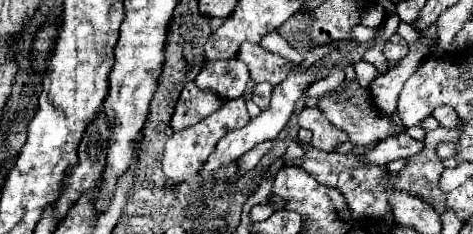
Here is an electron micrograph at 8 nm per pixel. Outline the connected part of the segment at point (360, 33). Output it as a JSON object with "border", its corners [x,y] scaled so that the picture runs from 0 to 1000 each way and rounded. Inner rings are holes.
{"border":[[[757,107],[744,128],[744,167],[740,184],[765,184],[786,167],[795,145],[795,124]]]}

